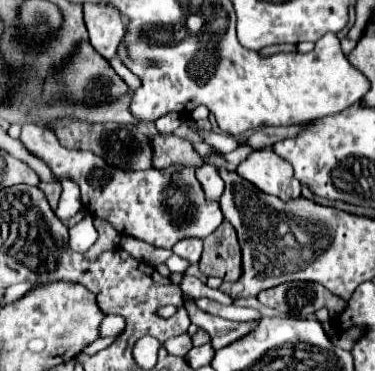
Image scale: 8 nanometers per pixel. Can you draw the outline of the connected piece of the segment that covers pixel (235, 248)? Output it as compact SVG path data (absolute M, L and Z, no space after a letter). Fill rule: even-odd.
M223 220L223 224L217 228L217 236L221 240L219 248L215 248L213 236L207 236L207 240L203 240L205 246L199 260L199 270L205 276L219 276L223 280L237 282L243 274L243 264L235 228L227 220Z

